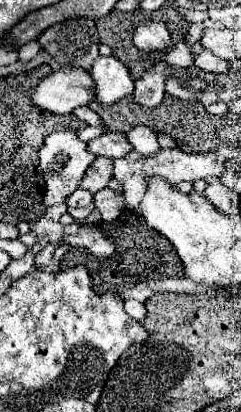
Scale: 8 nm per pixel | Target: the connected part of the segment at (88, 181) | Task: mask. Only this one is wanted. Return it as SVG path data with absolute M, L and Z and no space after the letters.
M97 156L97 160L89 166L89 170L85 172L79 186L89 190L91 194L95 194L107 186L111 176L113 176L113 160L105 158L105 156Z

